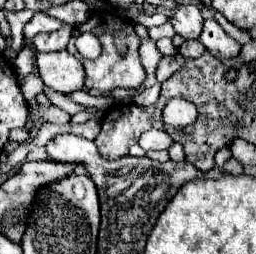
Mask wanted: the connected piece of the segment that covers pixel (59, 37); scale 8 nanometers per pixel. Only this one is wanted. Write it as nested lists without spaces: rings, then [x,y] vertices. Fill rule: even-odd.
[[[64,25],[62,31],[54,31],[54,33],[40,33],[32,39],[32,45],[38,53],[52,53],[52,51],[64,51],[70,39],[72,27]]]

